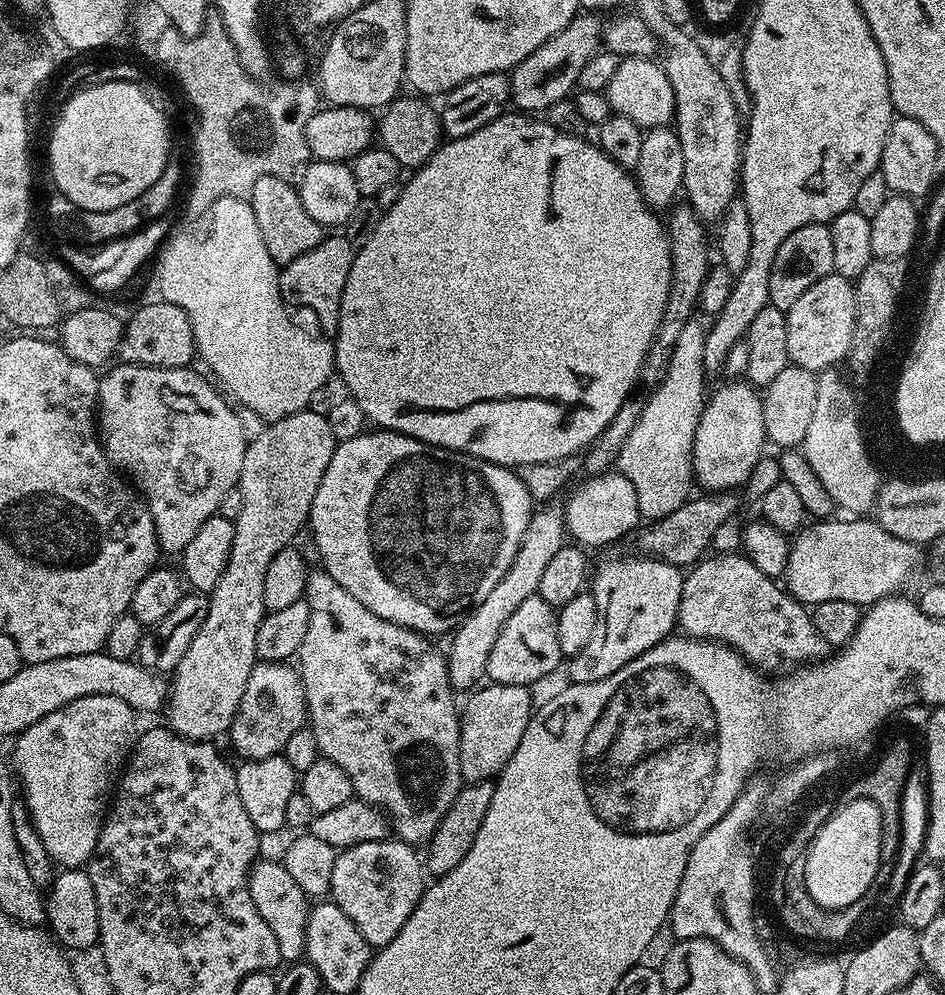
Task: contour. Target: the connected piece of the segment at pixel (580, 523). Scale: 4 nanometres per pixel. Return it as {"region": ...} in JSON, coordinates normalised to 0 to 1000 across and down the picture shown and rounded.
{"region":[[[644,472],[633,478],[622,478],[619,483],[619,486],[614,486],[606,492],[601,508],[596,508],[597,530],[600,538],[604,542],[606,539],[610,542],[606,544],[611,548],[621,549],[623,552],[648,547],[659,539],[668,540],[679,523],[675,497],[668,484],[653,472]]]}

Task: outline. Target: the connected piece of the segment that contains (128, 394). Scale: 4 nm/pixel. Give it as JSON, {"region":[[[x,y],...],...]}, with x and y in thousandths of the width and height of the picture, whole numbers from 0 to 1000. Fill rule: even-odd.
{"region":[[[130,364],[124,367],[124,370],[115,369],[115,374],[105,379],[104,430],[108,435],[110,454],[150,495],[165,530],[166,548],[172,554],[175,551],[178,555],[194,556],[201,541],[210,537],[214,525],[230,518],[235,501],[253,487],[256,464],[262,451],[256,424],[251,411],[240,401],[237,403],[228,394],[229,390],[202,369],[159,370],[156,366]]]}

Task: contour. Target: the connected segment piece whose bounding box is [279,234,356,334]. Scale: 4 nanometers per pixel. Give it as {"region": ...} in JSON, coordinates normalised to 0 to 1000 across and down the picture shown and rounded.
{"region":[[[347,235],[343,242],[332,251],[311,259],[311,263],[299,266],[295,270],[296,296],[302,303],[319,306],[334,317],[339,325],[338,333],[353,336],[360,327],[360,309],[362,308],[362,291],[366,287],[366,279],[370,275],[370,267],[377,258],[377,249],[368,242],[367,236]]]}

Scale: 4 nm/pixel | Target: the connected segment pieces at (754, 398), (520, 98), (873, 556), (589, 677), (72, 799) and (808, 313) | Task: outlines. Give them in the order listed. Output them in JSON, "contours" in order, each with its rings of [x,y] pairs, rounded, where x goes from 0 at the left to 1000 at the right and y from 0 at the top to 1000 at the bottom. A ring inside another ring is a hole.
{"contours":[[[[766,384],[758,395],[748,399],[742,422],[739,424],[738,435],[734,436],[732,454],[732,472],[734,482],[742,491],[753,496],[761,496],[771,492],[780,492],[796,478],[804,457],[808,454],[811,439],[808,437],[808,403],[805,395],[790,384]]],[[[611,14],[590,34],[574,42],[574,46],[569,46],[561,58],[548,62],[548,66],[541,69],[541,104],[549,112],[576,115],[582,107],[586,107],[586,103],[602,99],[606,95],[620,62],[624,62],[624,58],[636,51],[640,25],[635,24],[635,19],[631,14]]],[[[868,521],[841,536],[834,553],[834,564],[828,580],[832,593],[852,609],[866,605],[890,603],[911,609],[922,609],[940,599],[947,599],[965,579],[974,563],[975,552],[954,541],[946,541],[934,529],[923,521]]],[[[668,558],[657,563],[643,563],[632,575],[630,572],[624,594],[633,605],[633,629],[616,657],[600,664],[600,682],[606,687],[646,681],[646,677],[658,673],[658,669],[706,643],[716,630],[725,576],[704,563]]],[[[92,699],[49,718],[49,722],[36,726],[36,730],[32,730],[16,741],[17,753],[13,756],[12,767],[15,769],[19,784],[21,779],[21,784],[25,787],[23,804],[40,834],[40,842],[49,846],[49,854],[60,869],[68,872],[85,872],[92,869],[94,862],[97,861],[97,855],[104,846],[106,829],[112,823],[110,799],[113,798],[114,791],[116,796],[121,781],[128,775],[129,769],[141,755],[142,741],[146,736],[144,724],[146,724],[145,717],[125,702]]],[[[884,275],[870,279],[866,283],[861,283],[861,287],[857,287],[857,291],[853,291],[853,295],[849,295],[849,299],[844,299],[844,304],[840,304],[840,308],[832,311],[832,352],[834,353],[835,363],[843,370],[851,370],[860,376],[867,376],[873,372],[880,372],[886,369],[885,365],[892,363],[899,352],[899,344],[904,336],[904,320],[906,319],[906,291],[903,282],[897,281],[893,277]]]]}

